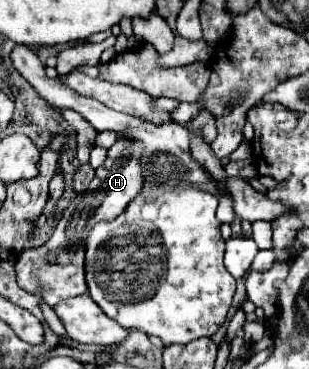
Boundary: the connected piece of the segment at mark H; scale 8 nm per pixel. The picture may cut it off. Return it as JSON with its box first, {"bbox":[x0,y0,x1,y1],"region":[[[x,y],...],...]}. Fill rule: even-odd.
{"bbox":[18,138,144,308],"region":[[[118,138],[116,144],[108,150],[108,156],[102,164],[102,168],[96,170],[94,180],[90,182],[88,190],[78,194],[70,206],[66,208],[62,220],[58,222],[52,238],[40,246],[26,246],[18,254],[18,284],[26,292],[42,292],[46,304],[54,308],[60,300],[80,296],[84,294],[86,280],[84,280],[84,240],[88,232],[94,228],[94,224],[102,220],[114,220],[124,212],[128,202],[142,190],[144,176],[142,176],[142,142],[130,140],[130,138]],[[48,250],[54,250],[58,256],[56,264],[46,264]]]}

